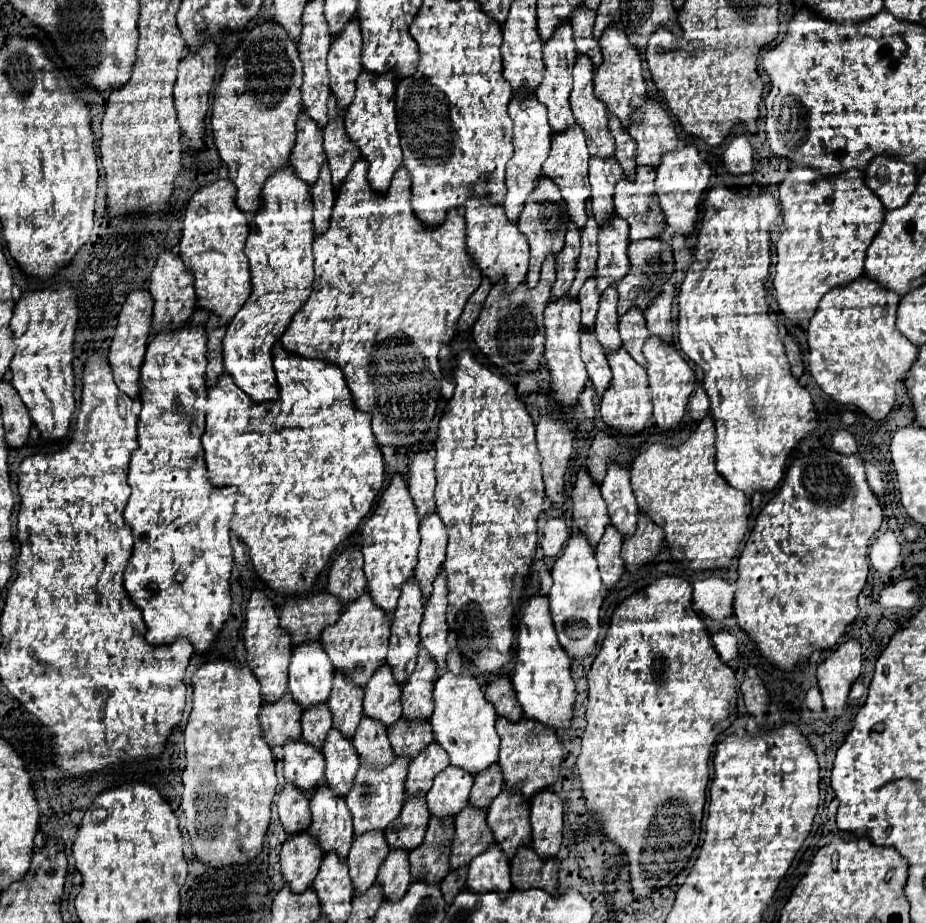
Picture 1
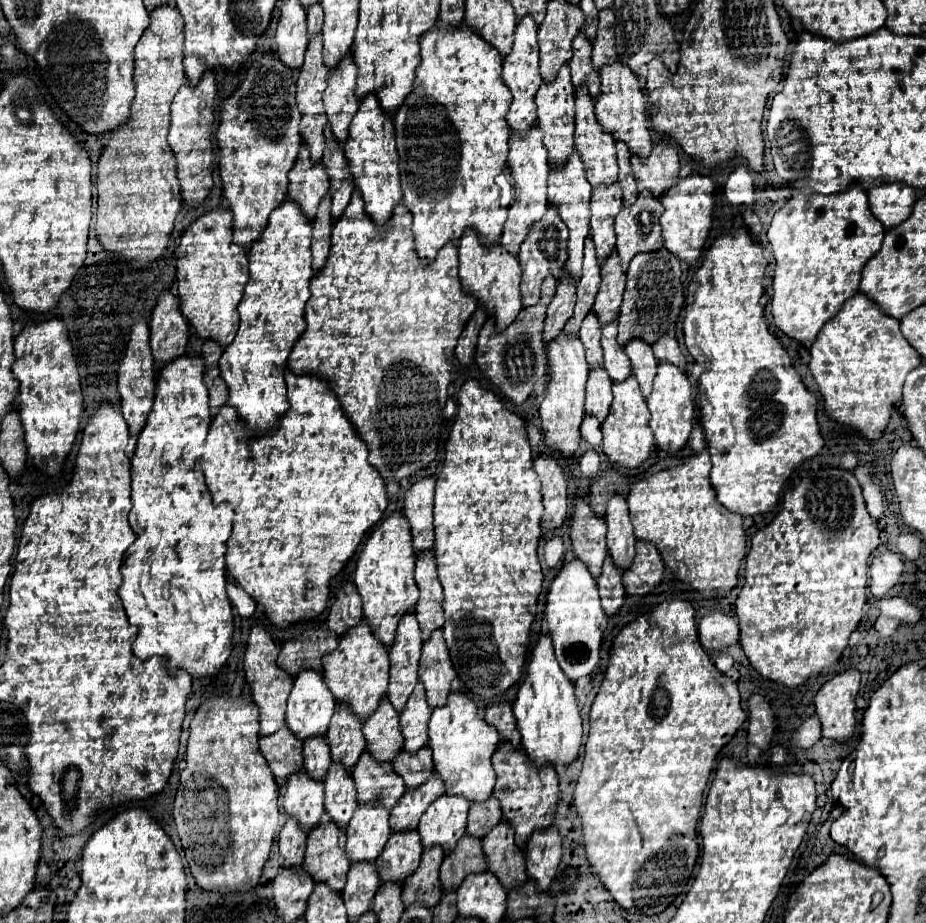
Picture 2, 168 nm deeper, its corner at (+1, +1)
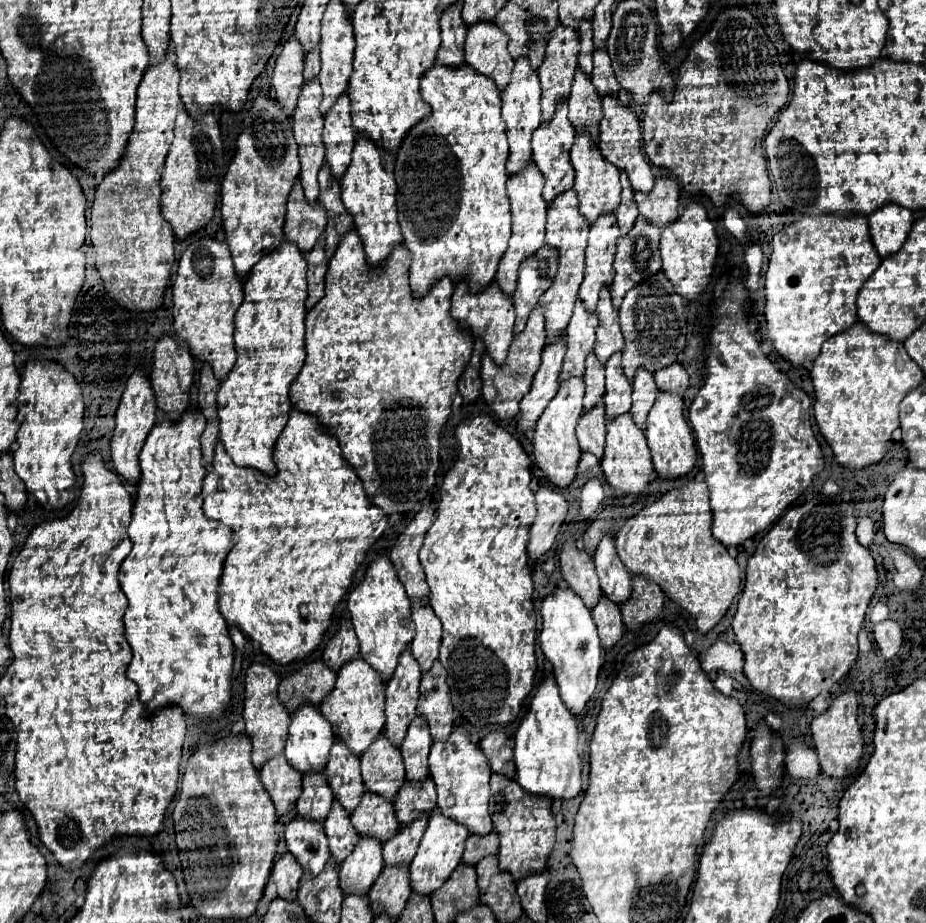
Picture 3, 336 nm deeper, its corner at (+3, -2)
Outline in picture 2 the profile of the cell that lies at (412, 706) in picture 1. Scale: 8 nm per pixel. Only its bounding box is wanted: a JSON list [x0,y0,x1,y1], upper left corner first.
[401,682,433,752]

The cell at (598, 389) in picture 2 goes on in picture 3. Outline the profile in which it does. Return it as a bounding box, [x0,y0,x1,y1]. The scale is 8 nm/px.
[577,399,605,459]

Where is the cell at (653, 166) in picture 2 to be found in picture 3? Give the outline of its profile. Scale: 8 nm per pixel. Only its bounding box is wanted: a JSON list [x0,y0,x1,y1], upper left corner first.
[633,177,679,227]

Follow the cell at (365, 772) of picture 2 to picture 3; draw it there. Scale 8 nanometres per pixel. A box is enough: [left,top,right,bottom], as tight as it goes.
[351,791,399,841]

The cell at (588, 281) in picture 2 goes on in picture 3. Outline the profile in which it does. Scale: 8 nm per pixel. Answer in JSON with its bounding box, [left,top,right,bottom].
[561,299,597,381]

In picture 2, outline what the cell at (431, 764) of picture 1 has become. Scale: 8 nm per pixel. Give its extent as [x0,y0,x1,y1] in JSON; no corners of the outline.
[389,772,443,832]

